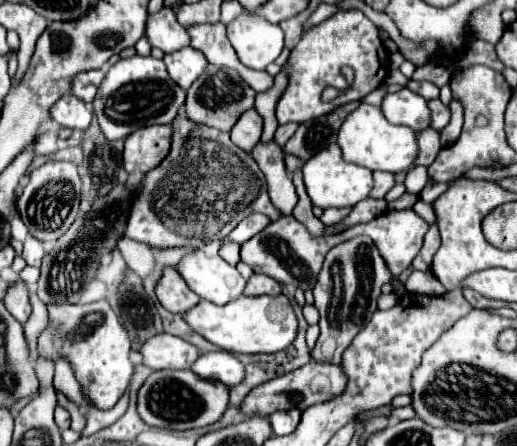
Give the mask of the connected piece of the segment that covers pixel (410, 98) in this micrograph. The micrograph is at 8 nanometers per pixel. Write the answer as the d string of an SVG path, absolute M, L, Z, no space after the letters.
M403 88L393 94L385 94L381 112L391 124L409 126L415 132L425 130L429 126L427 102L419 94L411 92L409 88Z

